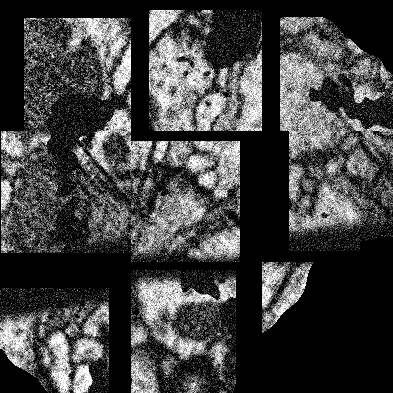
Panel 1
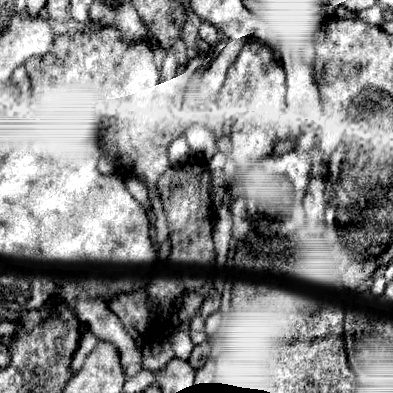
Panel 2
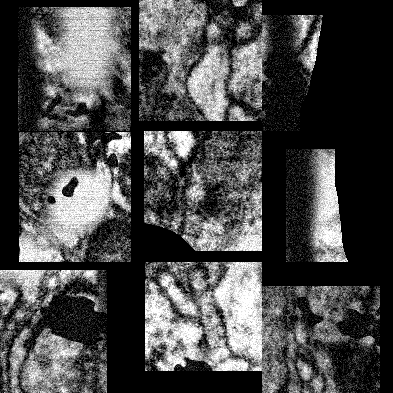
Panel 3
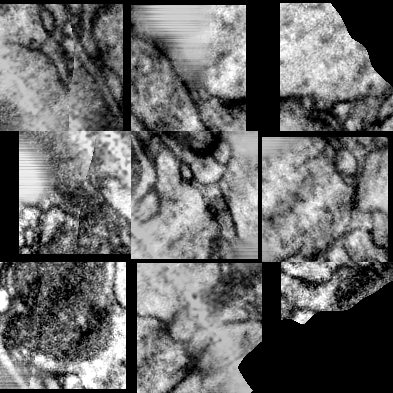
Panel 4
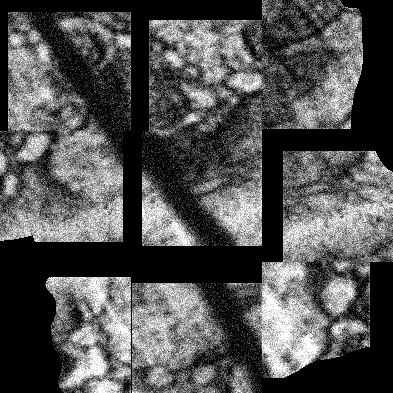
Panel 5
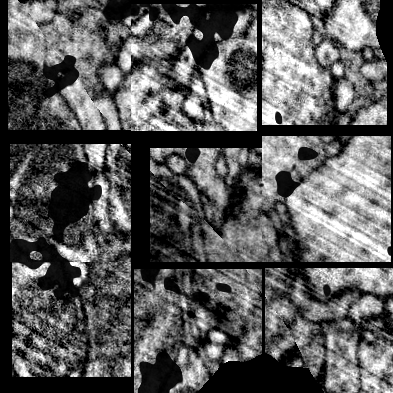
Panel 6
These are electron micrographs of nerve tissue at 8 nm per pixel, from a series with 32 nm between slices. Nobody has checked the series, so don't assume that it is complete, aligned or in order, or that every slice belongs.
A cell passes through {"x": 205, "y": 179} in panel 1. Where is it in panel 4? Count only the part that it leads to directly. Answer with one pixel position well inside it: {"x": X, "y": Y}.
{"x": 221, "y": 153}

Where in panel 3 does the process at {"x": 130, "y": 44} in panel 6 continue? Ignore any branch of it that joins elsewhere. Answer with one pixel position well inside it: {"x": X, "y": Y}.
{"x": 242, "y": 31}

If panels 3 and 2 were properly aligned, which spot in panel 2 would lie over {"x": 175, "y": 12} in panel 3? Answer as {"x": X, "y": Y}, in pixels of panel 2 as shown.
{"x": 344, "y": 39}

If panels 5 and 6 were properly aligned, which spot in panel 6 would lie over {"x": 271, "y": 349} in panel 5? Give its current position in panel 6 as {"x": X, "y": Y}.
{"x": 382, "y": 244}

